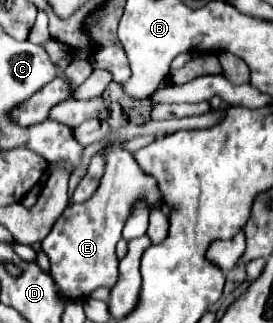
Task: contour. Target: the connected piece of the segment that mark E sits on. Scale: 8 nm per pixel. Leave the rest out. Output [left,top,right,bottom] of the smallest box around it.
[41,146,163,300]

